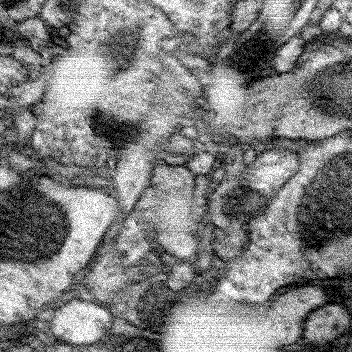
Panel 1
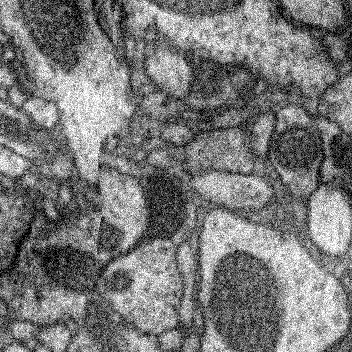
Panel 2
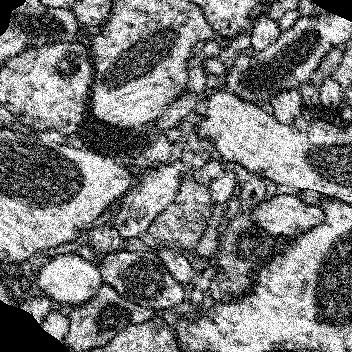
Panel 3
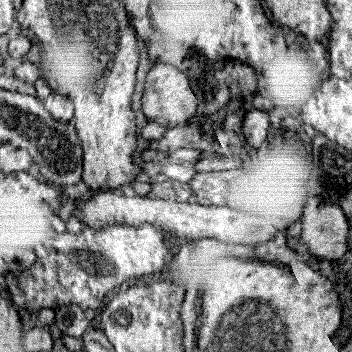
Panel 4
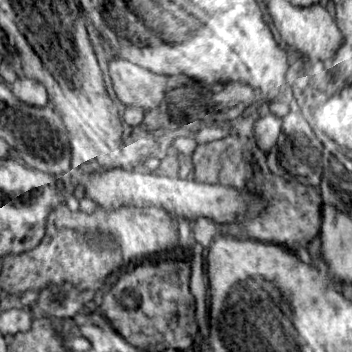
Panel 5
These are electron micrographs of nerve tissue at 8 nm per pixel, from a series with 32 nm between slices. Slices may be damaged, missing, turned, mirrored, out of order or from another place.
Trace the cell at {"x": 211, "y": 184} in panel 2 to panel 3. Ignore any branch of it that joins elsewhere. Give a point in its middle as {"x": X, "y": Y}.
{"x": 138, "y": 208}

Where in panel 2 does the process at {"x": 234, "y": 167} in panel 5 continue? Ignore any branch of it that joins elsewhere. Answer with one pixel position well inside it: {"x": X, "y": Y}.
{"x": 223, "y": 150}

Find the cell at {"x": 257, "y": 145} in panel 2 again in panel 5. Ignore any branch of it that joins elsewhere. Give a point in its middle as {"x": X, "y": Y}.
{"x": 267, "y": 130}

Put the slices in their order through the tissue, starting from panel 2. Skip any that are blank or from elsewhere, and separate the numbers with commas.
2, 3, 1, 4, 5

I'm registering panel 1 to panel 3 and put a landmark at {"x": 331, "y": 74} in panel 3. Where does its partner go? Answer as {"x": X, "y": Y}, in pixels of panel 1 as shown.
{"x": 328, "y": 7}

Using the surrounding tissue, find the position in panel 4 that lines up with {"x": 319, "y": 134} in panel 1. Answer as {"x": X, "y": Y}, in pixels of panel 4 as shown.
{"x": 134, "y": 51}

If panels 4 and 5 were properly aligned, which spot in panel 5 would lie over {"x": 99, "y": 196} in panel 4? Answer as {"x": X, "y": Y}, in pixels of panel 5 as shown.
{"x": 111, "y": 173}

